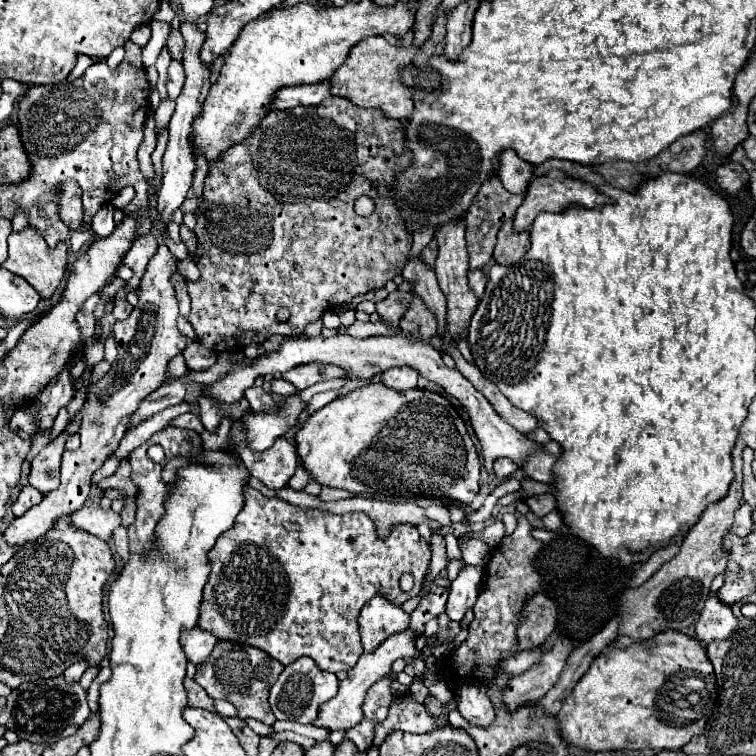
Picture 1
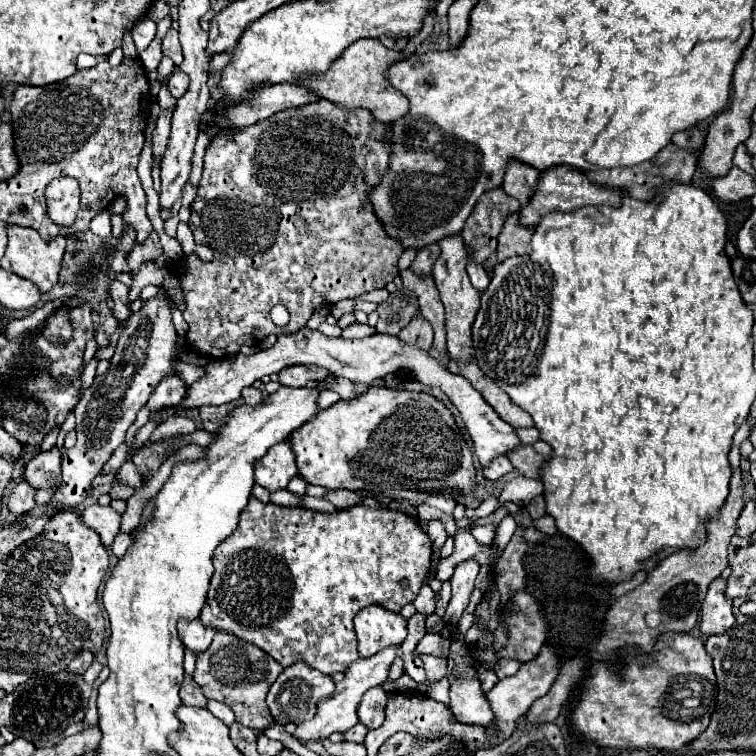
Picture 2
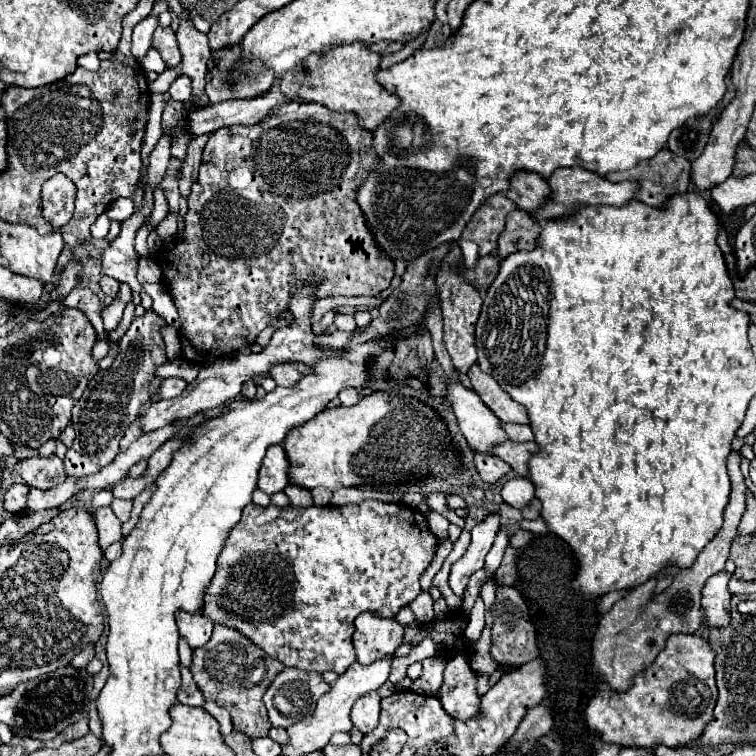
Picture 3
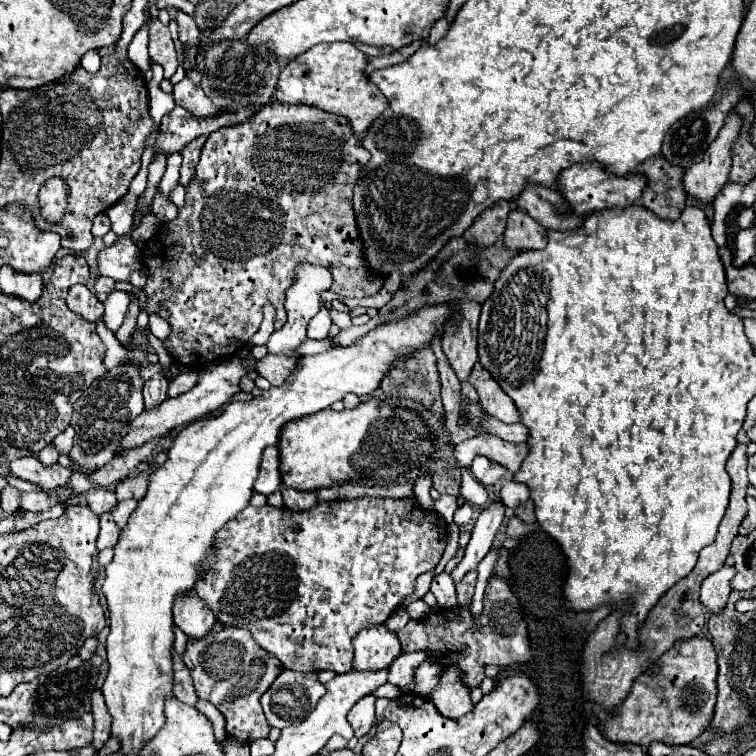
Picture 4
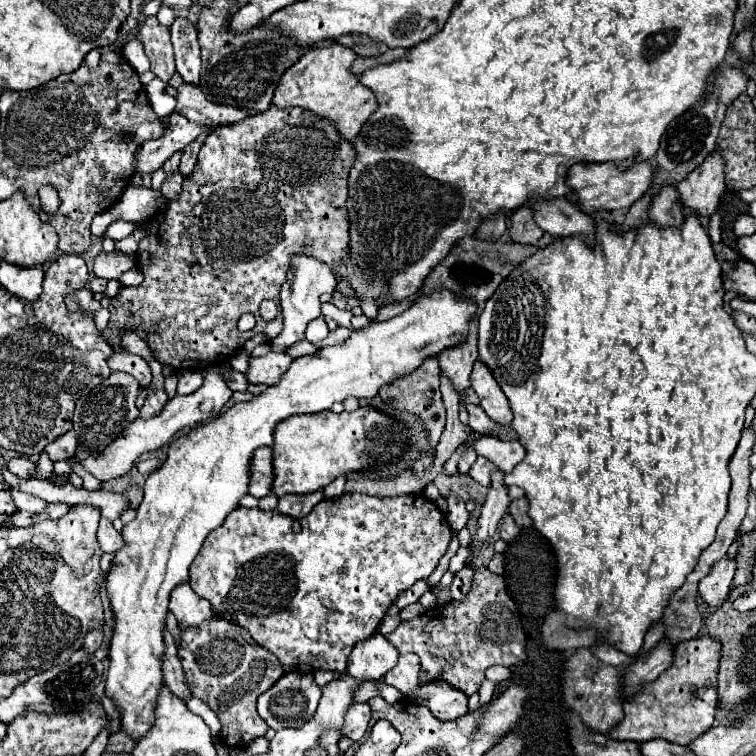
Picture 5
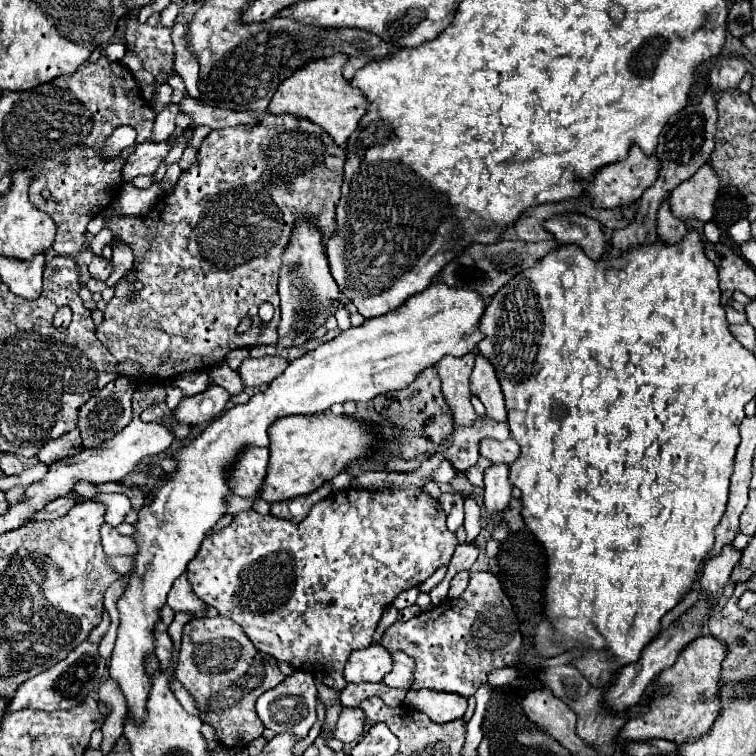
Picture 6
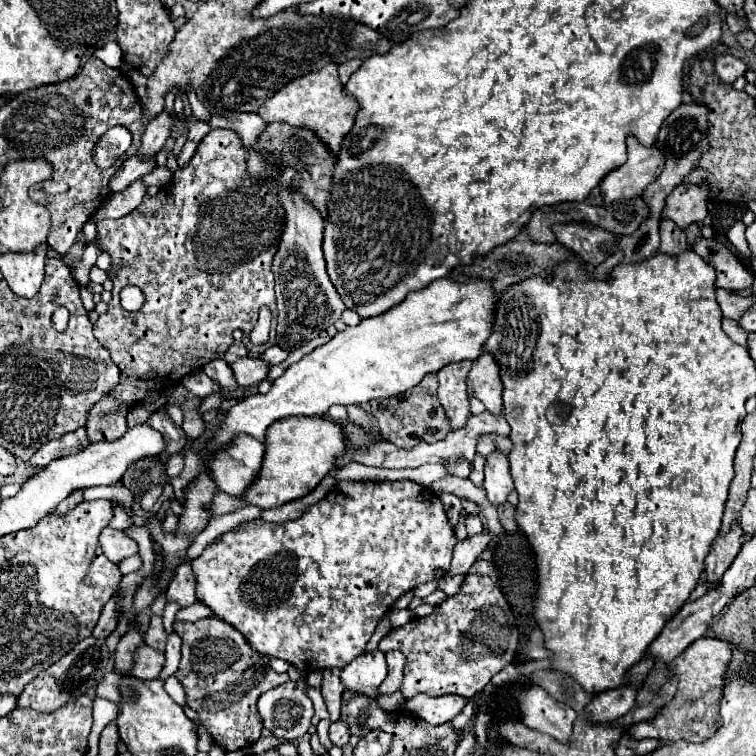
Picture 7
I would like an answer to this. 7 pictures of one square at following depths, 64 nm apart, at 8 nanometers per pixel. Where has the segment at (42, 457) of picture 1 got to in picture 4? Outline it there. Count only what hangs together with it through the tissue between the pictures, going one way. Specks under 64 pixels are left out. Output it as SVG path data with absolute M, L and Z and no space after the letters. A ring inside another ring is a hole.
M28 456L28 458L20 458L20 460L12 460L10 470L14 476L28 480L36 486L40 486L42 490L54 490L58 486L64 486L72 474L70 468L64 468L60 464L52 464L52 466L44 466L38 458Z

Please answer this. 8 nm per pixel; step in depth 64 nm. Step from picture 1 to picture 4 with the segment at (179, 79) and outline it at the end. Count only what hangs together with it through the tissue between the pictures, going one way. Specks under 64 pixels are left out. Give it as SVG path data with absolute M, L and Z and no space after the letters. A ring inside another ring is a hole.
M184 78L182 82L174 84L174 92L172 92L176 104L188 108L188 112L192 112L194 116L210 116L220 112L222 108L214 106L208 96L202 92L202 88L198 84L194 84L192 80Z

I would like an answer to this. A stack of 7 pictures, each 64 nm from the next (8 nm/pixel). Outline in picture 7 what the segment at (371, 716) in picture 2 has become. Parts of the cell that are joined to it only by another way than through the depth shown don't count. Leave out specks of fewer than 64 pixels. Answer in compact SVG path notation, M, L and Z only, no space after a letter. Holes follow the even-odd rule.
M346 720L332 722L332 726L330 726L330 740L332 740L336 746L348 744L348 740L350 740L350 728L348 728L348 722L346 722Z

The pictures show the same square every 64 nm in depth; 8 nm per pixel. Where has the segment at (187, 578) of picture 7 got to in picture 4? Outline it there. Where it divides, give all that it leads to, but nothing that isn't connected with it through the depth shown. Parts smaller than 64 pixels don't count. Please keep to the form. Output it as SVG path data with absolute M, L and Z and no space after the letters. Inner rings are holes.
M192 592L192 596L184 596L184 600L178 600L174 604L174 624L190 640L202 640L216 624L216 618L208 610L208 606Z

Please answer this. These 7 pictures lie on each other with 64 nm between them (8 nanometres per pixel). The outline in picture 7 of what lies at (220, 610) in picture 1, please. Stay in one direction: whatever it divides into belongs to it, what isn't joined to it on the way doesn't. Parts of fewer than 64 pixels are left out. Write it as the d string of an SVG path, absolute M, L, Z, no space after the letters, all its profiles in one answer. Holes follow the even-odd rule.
M366 480L366 482L340 482L338 490L328 492L326 498L322 498L318 504L310 506L298 520L282 522L282 524L264 522L262 518L246 520L246 522L238 524L234 530L224 532L212 544L208 544L198 558L190 560L190 566L196 576L196 596L200 602L204 602L208 608L212 608L212 612L218 618L236 626L256 652L286 660L298 672L310 674L310 672L326 670L326 668L344 668L354 656L364 652L370 636L374 634L378 620L394 606L394 602L402 594L414 590L418 584L432 580L436 568L442 568L444 572L450 568L454 546L456 546L454 530L448 524L442 502L438 500L438 496L434 496L434 492L430 488L420 486L412 480L400 480L400 482L370 482L370 480Z

